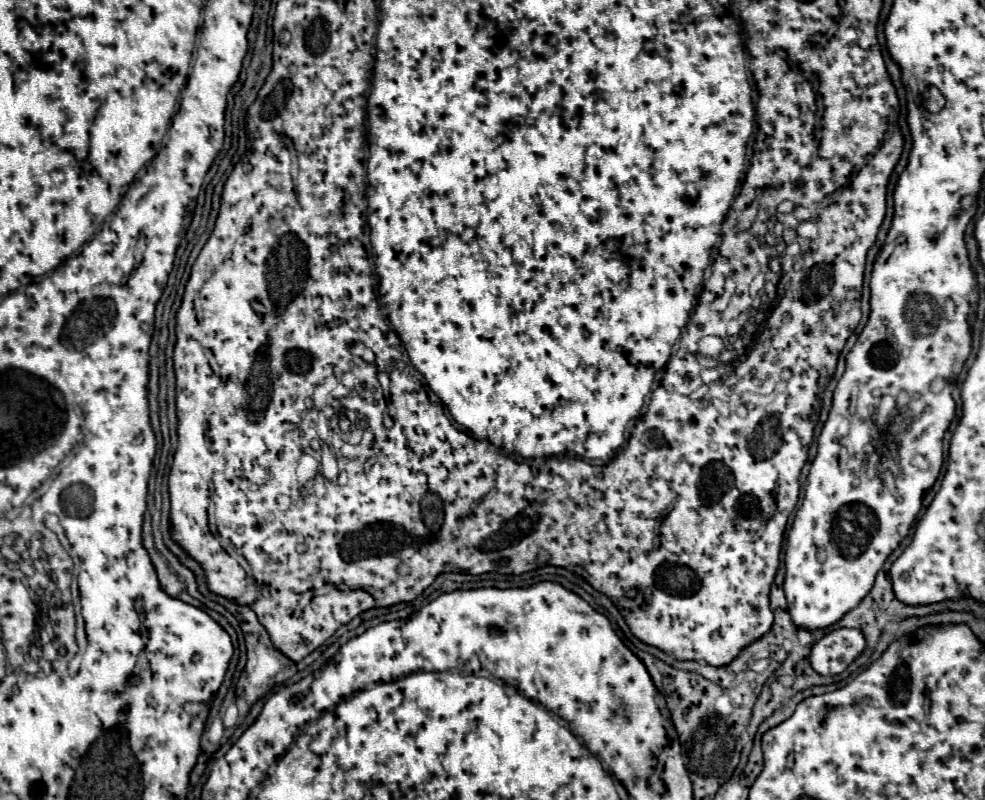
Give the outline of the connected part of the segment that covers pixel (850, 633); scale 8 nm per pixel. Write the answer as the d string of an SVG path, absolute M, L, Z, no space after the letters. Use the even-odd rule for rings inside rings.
M838 628L828 632L812 646L810 664L822 676L844 672L866 648L866 638L856 628Z

